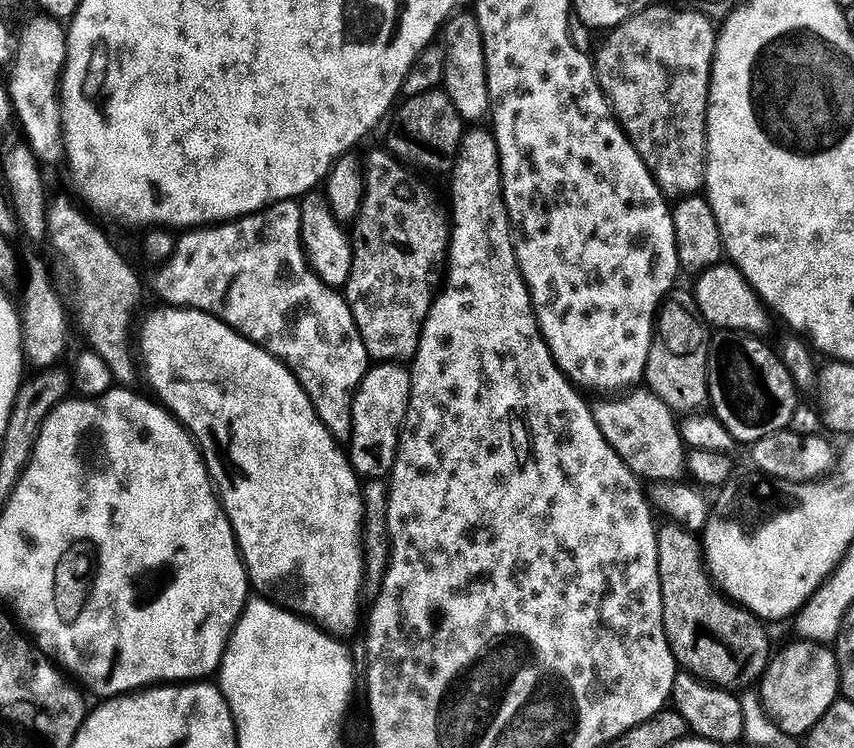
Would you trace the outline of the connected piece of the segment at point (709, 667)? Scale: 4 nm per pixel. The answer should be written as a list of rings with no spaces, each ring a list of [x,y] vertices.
[[[665,523],[658,532],[658,574],[662,582],[662,610],[664,629],[677,665],[687,675],[711,684],[714,688],[740,690],[743,684],[755,685],[763,677],[770,663],[768,632],[759,616],[741,608],[716,587],[702,559],[702,548],[697,537],[678,523]]]

